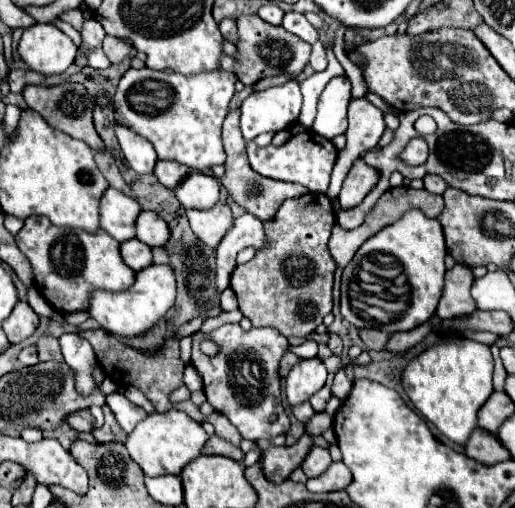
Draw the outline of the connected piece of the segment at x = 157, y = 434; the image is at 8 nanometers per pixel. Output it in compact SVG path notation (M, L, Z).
M167 410L163 414L153 412L143 422L139 422L135 430L127 436L125 446L129 450L129 456L141 466L145 476L161 476L161 474L179 476L185 464L189 464L193 458L201 454L201 448L207 442L207 438L209 436L203 430L203 426L191 420L185 412Z

